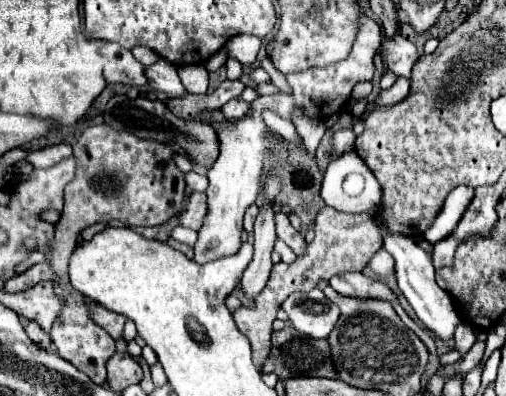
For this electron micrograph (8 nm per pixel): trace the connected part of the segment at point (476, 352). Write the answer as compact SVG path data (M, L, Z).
M477 340L477 342L473 344L473 348L465 354L465 358L463 358L459 364L449 364L449 366L443 366L443 368L439 368L439 370L437 370L437 374L447 376L447 374L451 374L453 370L461 370L463 374L467 374L473 366L477 366L477 364L479 364L479 360L483 358L483 352L485 352L485 342Z

